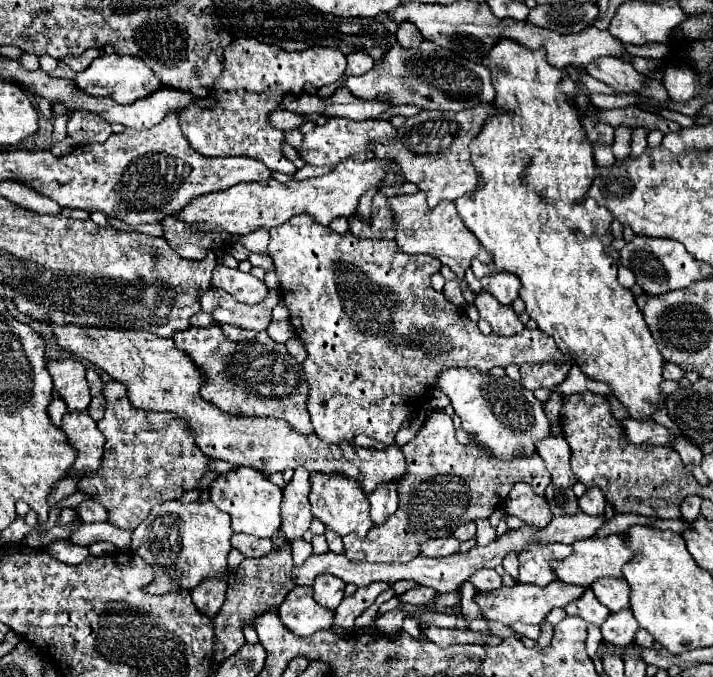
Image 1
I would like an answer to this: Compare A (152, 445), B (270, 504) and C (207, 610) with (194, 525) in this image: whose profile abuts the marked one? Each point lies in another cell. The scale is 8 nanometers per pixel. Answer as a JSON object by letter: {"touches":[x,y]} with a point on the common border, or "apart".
{"A":{"touches":[151,509]},"B":{"touches":[224,513]},"C":{"touches":[205,579]}}

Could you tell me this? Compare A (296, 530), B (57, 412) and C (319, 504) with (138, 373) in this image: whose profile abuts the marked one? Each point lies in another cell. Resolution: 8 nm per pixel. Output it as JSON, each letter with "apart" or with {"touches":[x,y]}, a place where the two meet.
{"A":{"touches":[304,469]},"B":"apart","C":{"touches":[344,475]}}

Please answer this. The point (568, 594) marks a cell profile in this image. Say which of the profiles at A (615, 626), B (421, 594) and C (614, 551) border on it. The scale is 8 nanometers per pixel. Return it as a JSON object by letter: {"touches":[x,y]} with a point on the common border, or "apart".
{"A":"apart","B":"apart","C":{"touches":[571,583]}}

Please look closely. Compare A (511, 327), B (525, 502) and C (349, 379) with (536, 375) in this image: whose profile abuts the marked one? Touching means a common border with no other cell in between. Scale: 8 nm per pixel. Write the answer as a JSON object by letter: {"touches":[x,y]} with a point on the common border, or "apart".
{"A":"apart","B":"apart","C":{"touches":[544,361]}}

